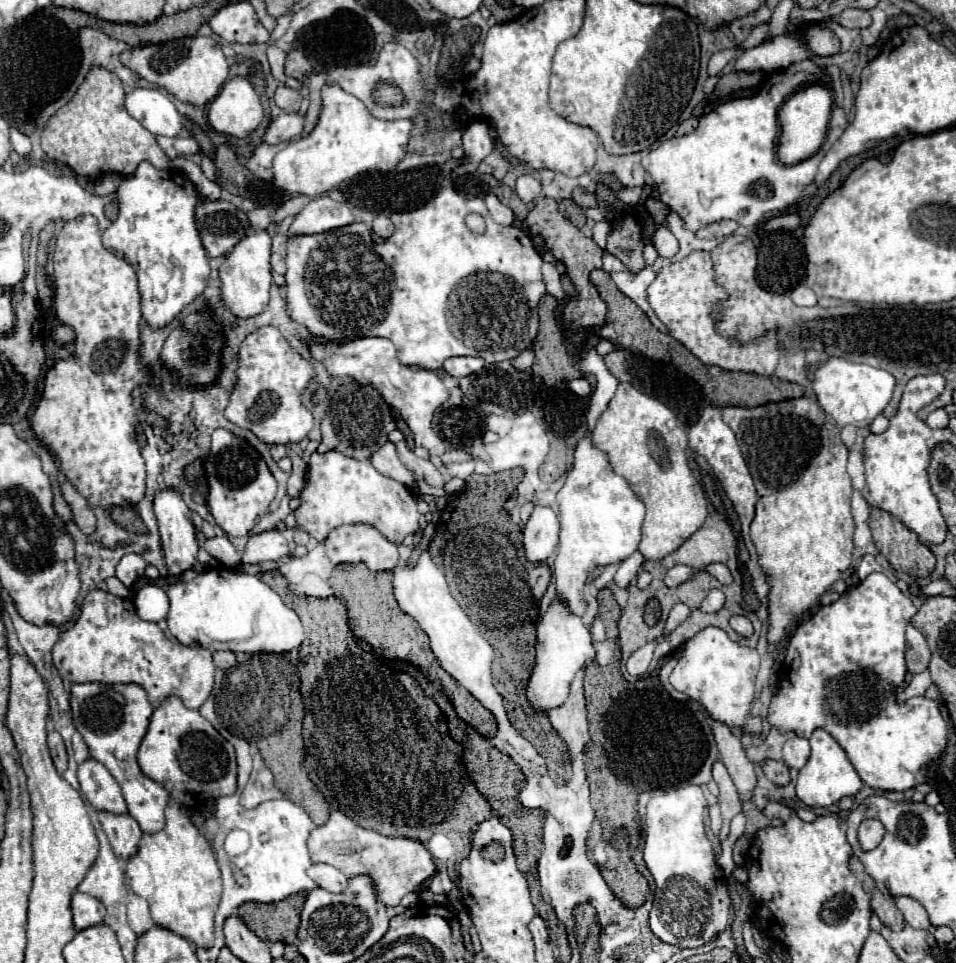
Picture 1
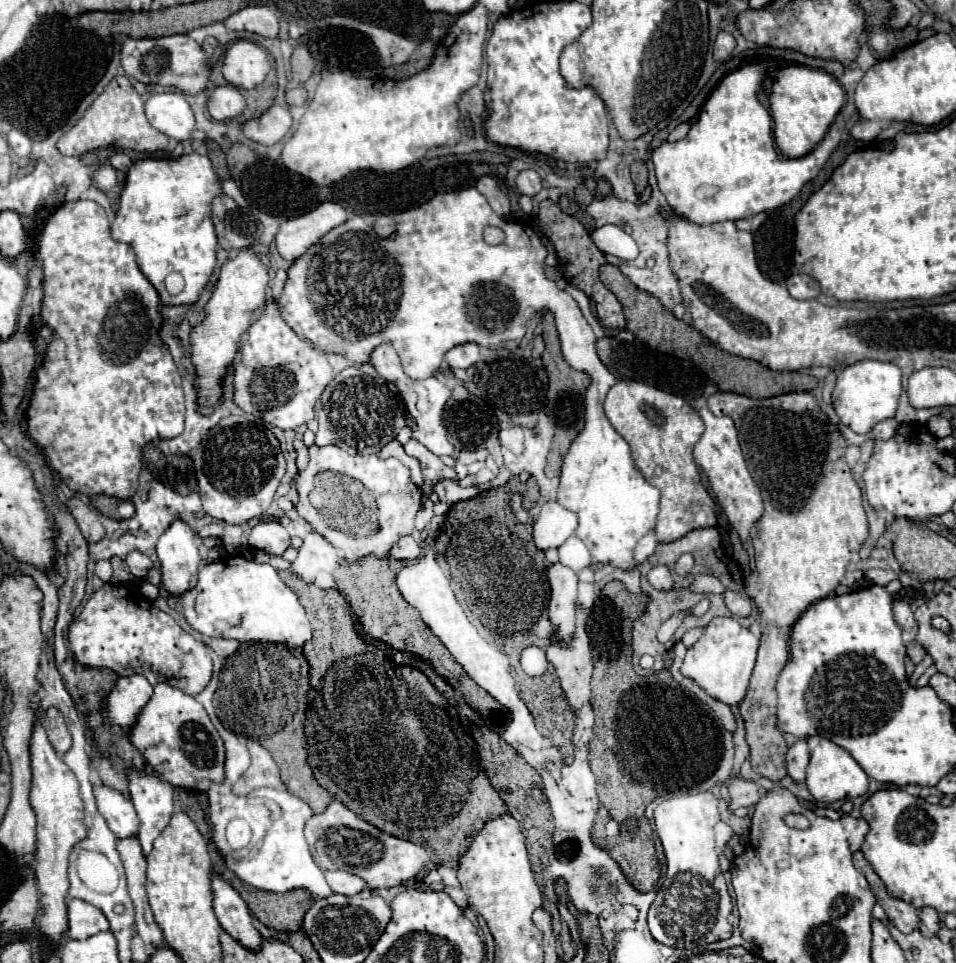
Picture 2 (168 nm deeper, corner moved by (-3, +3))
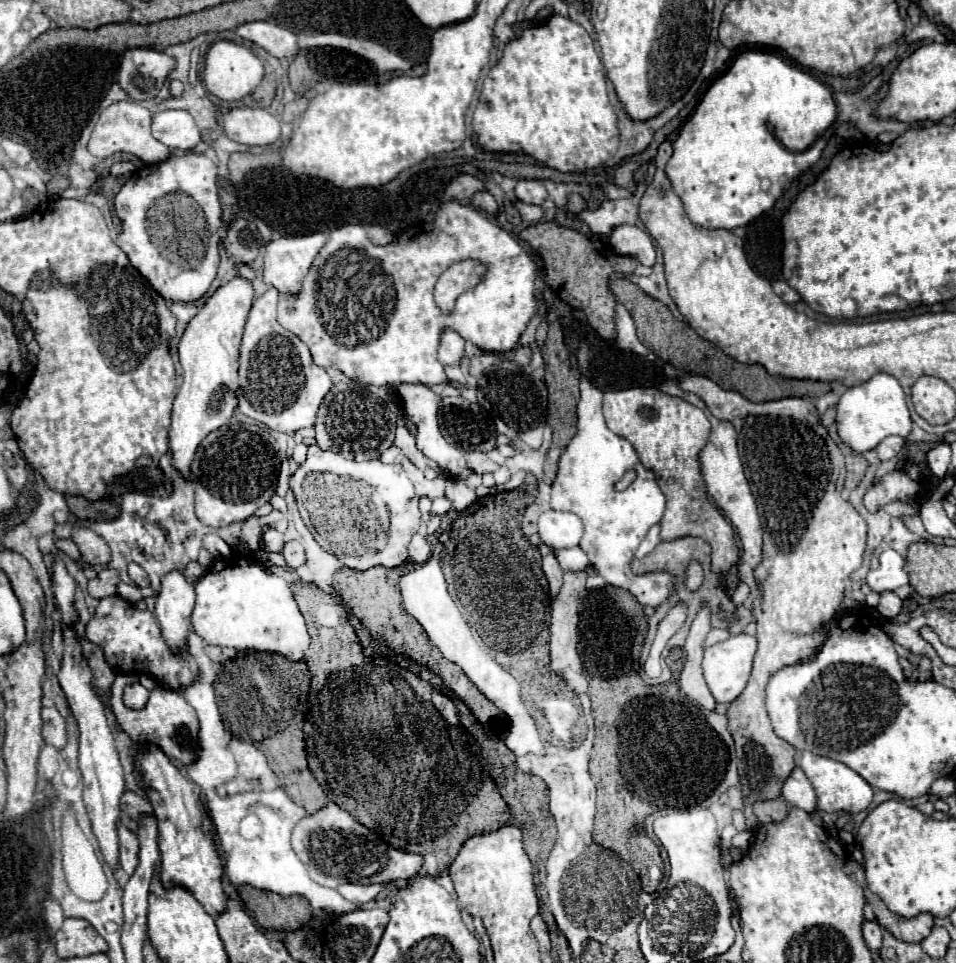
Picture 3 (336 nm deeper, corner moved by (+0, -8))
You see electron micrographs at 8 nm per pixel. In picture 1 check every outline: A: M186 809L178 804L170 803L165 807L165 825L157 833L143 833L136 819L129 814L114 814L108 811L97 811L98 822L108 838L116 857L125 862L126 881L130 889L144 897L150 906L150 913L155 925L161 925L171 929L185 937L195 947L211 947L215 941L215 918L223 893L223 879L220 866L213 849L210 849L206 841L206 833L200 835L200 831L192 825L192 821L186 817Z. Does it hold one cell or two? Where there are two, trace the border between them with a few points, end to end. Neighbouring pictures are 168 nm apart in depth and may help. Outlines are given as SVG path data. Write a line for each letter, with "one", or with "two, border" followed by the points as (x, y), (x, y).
A: two, border (143, 833), (138, 839), (136, 850), (124, 861)

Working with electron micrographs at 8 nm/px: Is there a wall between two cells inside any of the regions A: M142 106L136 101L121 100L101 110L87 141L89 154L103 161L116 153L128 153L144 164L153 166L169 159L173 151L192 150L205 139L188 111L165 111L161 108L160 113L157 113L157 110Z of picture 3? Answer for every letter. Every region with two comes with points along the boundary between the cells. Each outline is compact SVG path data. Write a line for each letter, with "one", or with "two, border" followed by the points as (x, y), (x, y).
A: two, border (153, 111), (150, 119), (150, 132), (172, 151)

